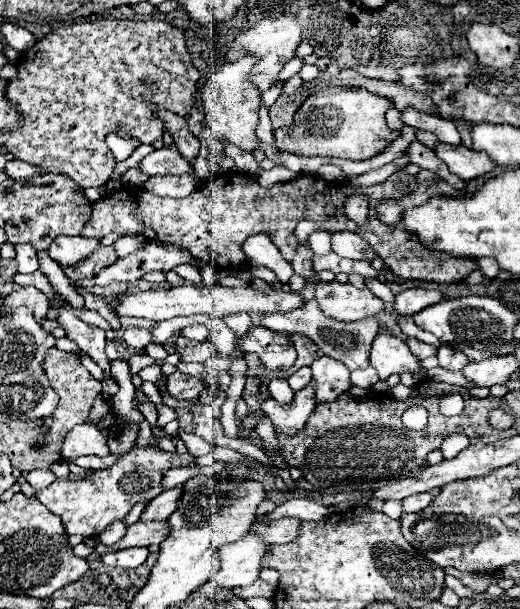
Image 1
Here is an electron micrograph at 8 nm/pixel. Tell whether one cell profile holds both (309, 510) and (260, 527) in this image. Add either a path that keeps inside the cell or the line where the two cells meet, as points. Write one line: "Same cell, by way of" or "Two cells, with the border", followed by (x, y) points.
Two cells, with the border (259, 521), (268, 523), (276, 520), (281, 520), (286, 516), (293, 516), (294, 518), (298, 518), (298, 520), (303, 521)

